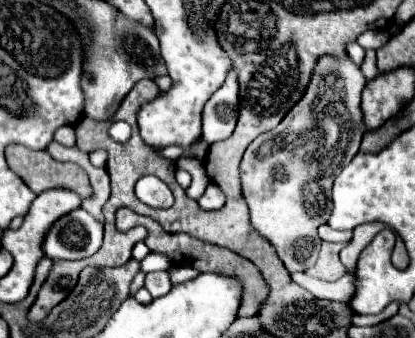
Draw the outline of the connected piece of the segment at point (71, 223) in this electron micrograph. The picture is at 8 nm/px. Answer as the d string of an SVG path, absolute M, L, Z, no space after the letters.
M84 208L58 218L42 242L44 256L52 260L80 260L100 250L104 226Z

